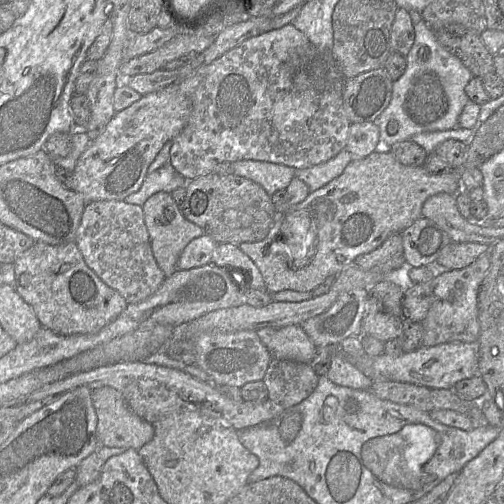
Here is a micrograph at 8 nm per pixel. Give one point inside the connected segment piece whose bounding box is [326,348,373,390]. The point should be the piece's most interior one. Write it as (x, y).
(342, 372)

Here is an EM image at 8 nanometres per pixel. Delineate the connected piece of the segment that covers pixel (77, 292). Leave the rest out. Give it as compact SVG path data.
M35 242L13 265L15 291L33 309L42 327L57 334L95 334L128 305L87 266L75 242L62 245Z

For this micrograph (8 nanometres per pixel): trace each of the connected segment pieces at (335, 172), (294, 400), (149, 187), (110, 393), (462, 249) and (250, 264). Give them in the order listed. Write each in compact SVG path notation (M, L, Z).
M344 148L325 162L303 169L296 169L295 176L308 186L310 192L313 192L338 177L351 160L352 156Z
M272 359L262 379L268 391L268 399L285 410L305 400L317 387L318 380L318 374L309 363L282 359Z
M167 161L159 169L147 173L141 187L135 193L128 195L124 201L141 207L155 193L171 193L179 187L185 187L188 180L180 175Z
M114 388L92 390L91 400L97 416L96 435L100 446L138 450L152 440L153 425L135 415Z
M450 242L441 250L436 263L447 270L462 269L472 264L482 254L489 253L490 247L482 243Z
M219 243L213 251L212 260L221 268L241 272L248 281L248 288L265 290L263 277L255 263L239 249L239 246L230 243Z

